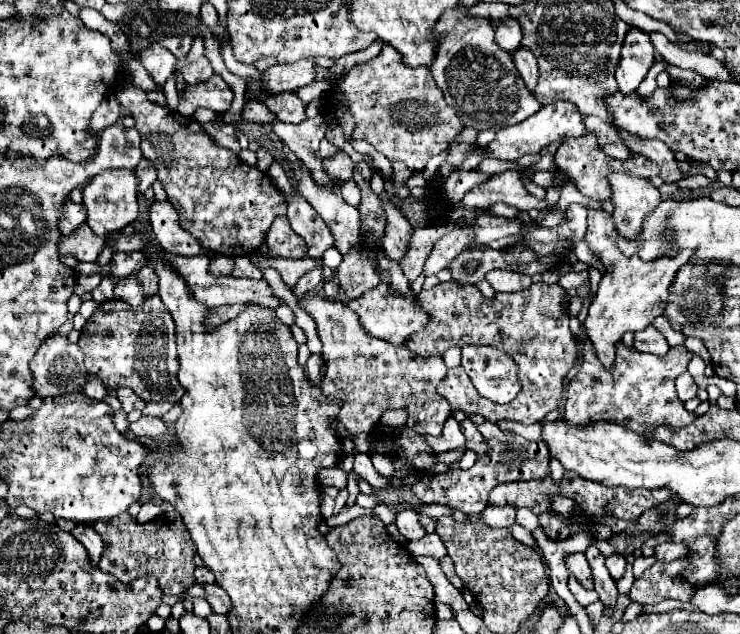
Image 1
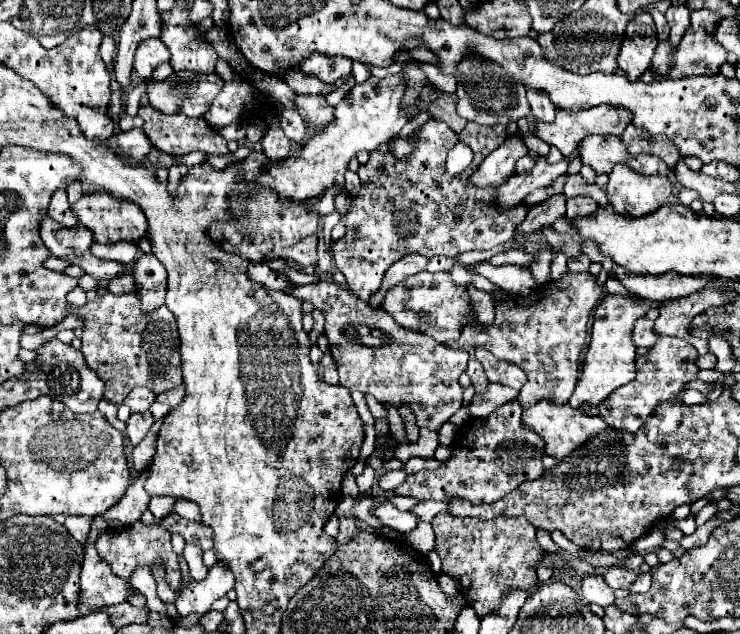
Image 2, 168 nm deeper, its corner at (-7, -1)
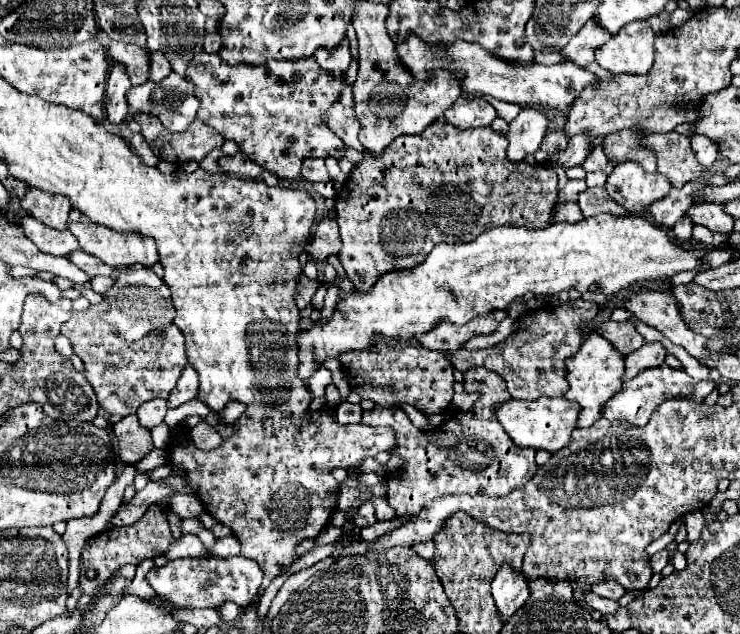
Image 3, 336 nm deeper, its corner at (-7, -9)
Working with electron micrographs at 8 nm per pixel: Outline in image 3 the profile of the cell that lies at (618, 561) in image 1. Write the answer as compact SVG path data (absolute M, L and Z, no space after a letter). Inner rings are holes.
M609 580L607 584L597 584L597 586L591 586L593 592L597 596L603 596L603 598L609 598L609 600L619 600L627 590L621 586L621 584L615 584L613 580Z

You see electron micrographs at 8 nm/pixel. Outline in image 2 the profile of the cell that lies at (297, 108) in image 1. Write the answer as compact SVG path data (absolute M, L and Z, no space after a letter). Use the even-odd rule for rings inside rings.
M315 94L297 96L295 104L305 122L315 122L315 124L327 126L335 120L335 108L329 106L323 96L315 96Z

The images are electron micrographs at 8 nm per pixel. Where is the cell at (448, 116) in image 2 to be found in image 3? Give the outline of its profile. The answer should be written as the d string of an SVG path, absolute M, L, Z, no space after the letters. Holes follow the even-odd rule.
M459 98L455 100L455 106L445 112L445 118L455 128L465 130L465 128L489 126L497 118L497 112L485 98L477 98L477 100Z

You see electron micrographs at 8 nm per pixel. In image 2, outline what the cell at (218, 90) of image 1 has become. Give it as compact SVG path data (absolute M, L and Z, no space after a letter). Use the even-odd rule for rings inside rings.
M177 72L173 78L147 82L147 98L155 110L199 118L207 112L211 100L221 92L223 80L217 74L207 78L191 72Z

